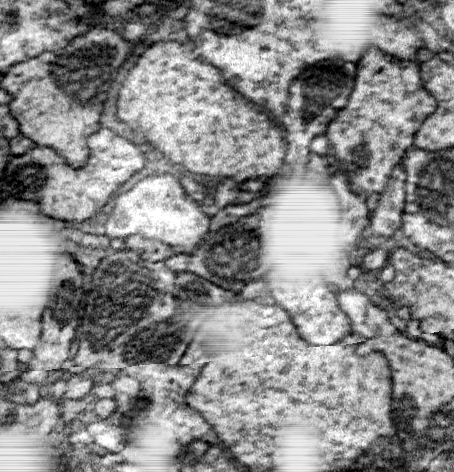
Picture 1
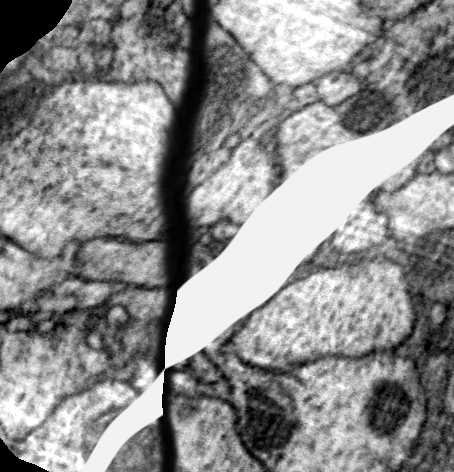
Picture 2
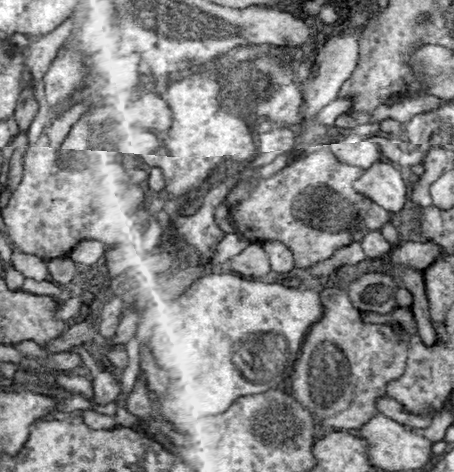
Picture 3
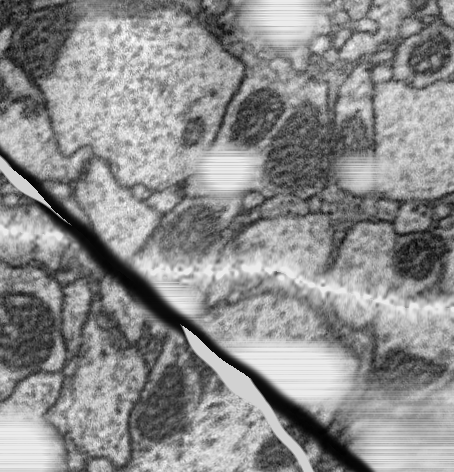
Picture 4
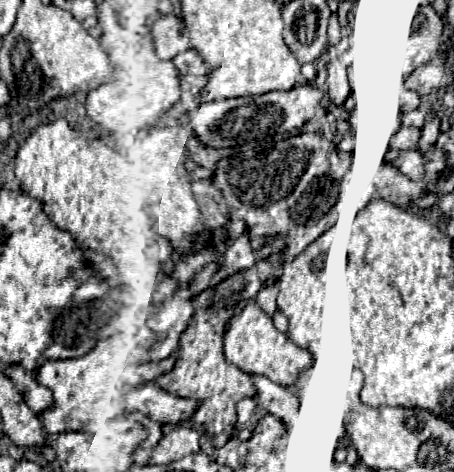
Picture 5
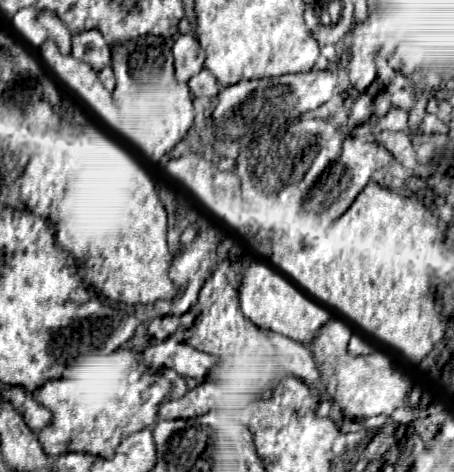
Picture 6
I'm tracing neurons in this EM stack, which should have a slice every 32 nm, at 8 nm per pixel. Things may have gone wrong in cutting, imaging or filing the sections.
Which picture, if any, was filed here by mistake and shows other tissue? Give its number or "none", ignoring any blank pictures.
3

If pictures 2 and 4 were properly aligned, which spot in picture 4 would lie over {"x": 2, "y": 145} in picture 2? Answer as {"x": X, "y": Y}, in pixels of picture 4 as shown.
{"x": 97, "y": 18}

